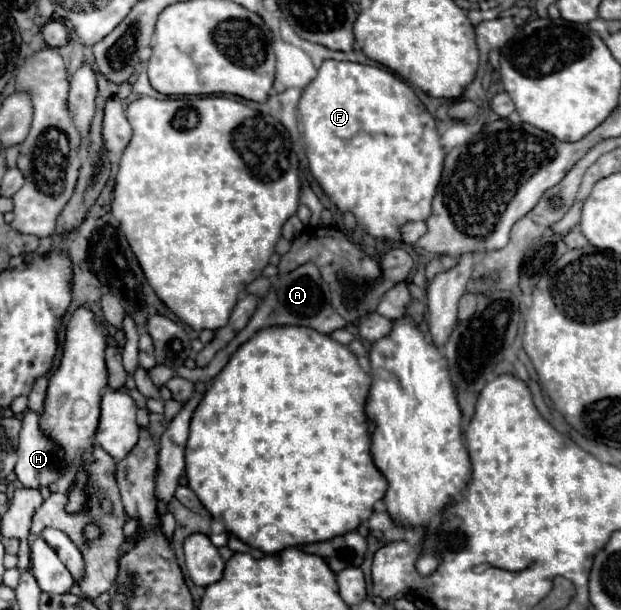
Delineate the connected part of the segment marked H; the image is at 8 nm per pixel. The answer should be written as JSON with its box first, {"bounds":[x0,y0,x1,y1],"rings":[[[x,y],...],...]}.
{"bounds":[16,411,64,487],"rings":[[[26,411],[22,415],[20,429],[20,445],[18,445],[18,463],[16,477],[24,487],[48,487],[56,479],[60,479],[60,471],[64,471],[62,447],[54,443],[50,437],[42,435],[38,425],[38,413]]]}

